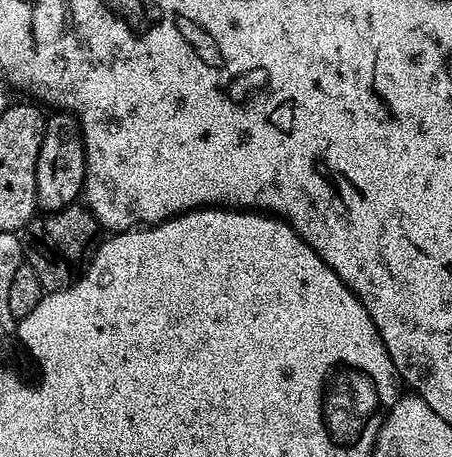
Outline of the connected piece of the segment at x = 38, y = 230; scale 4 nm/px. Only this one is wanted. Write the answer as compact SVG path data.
M80 203L69 204L63 210L38 215L29 221L20 237L24 263L39 274L45 292L58 292L70 288L77 277L89 267L99 243L99 225L88 207Z

